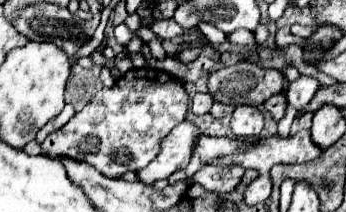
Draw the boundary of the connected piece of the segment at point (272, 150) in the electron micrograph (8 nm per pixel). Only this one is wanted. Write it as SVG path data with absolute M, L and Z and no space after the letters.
M299 131L293 137L279 139L279 135L273 135L265 141L261 141L259 147L245 151L245 153L233 153L229 157L217 159L213 163L239 163L245 169L257 169L259 173L269 173L269 169L277 163L307 163L323 155L323 149L313 143L311 133Z

